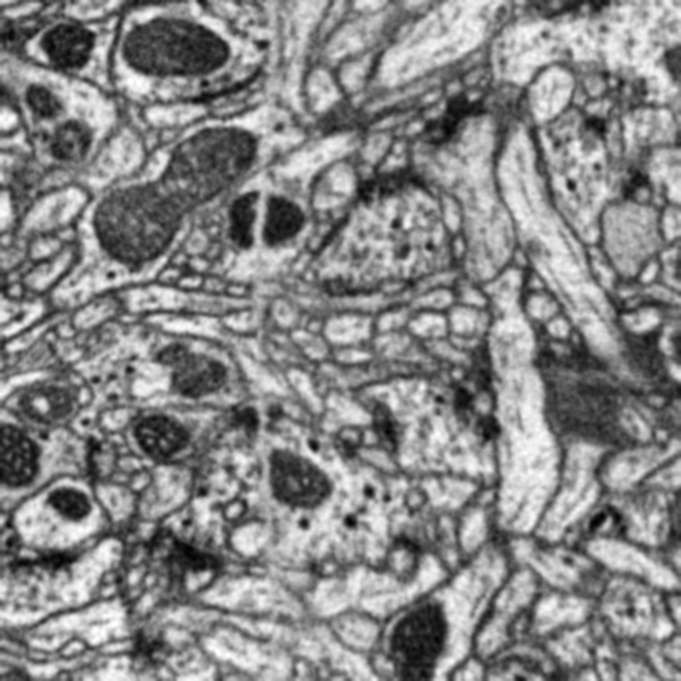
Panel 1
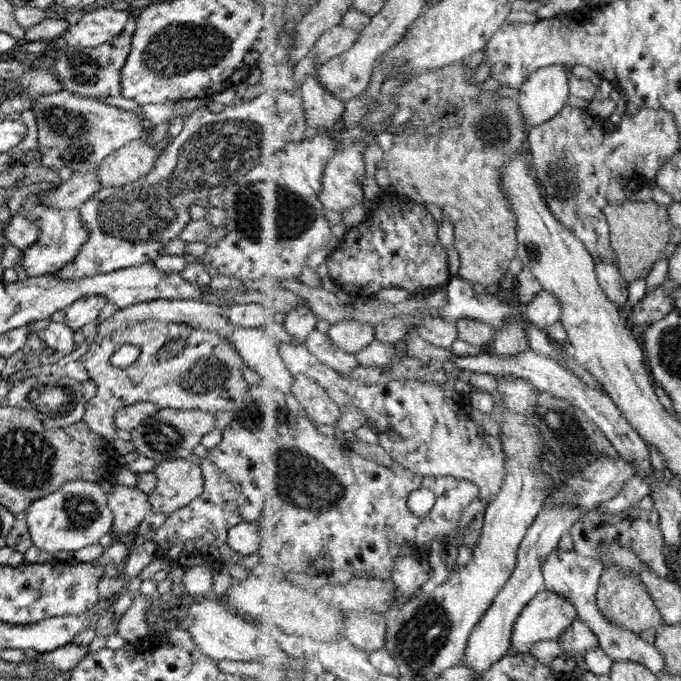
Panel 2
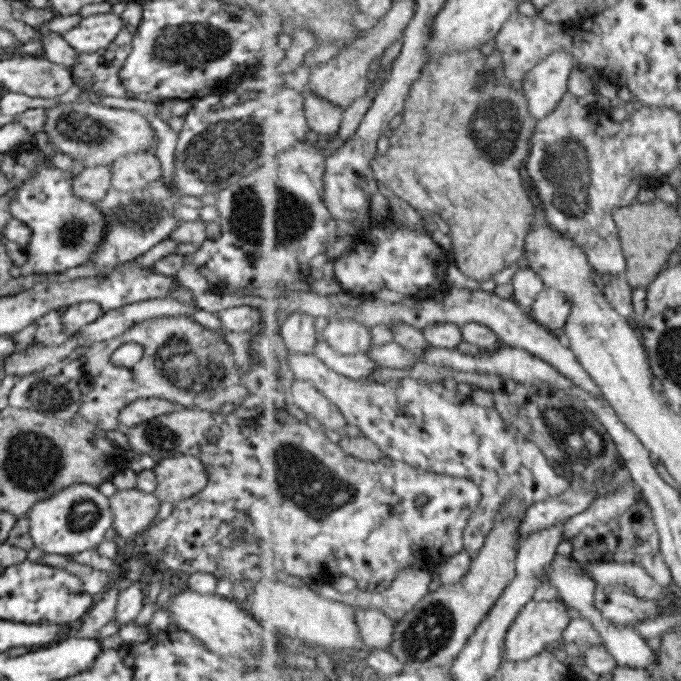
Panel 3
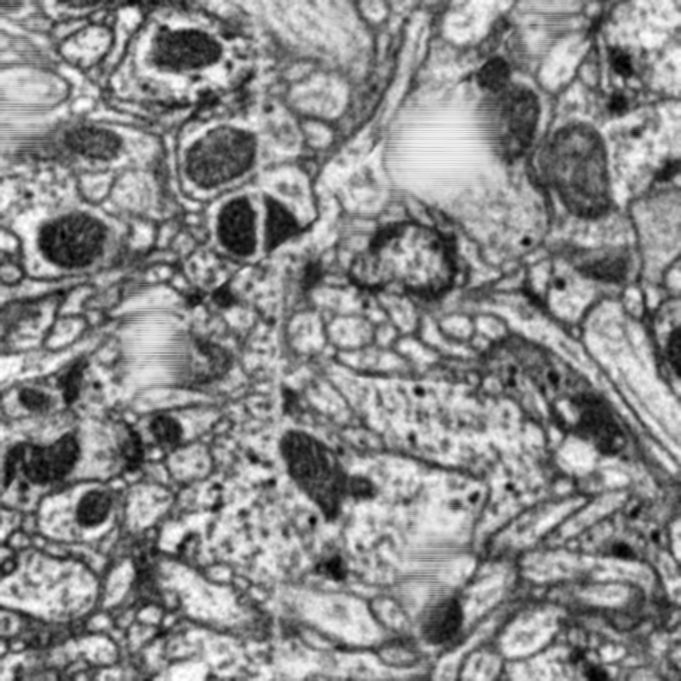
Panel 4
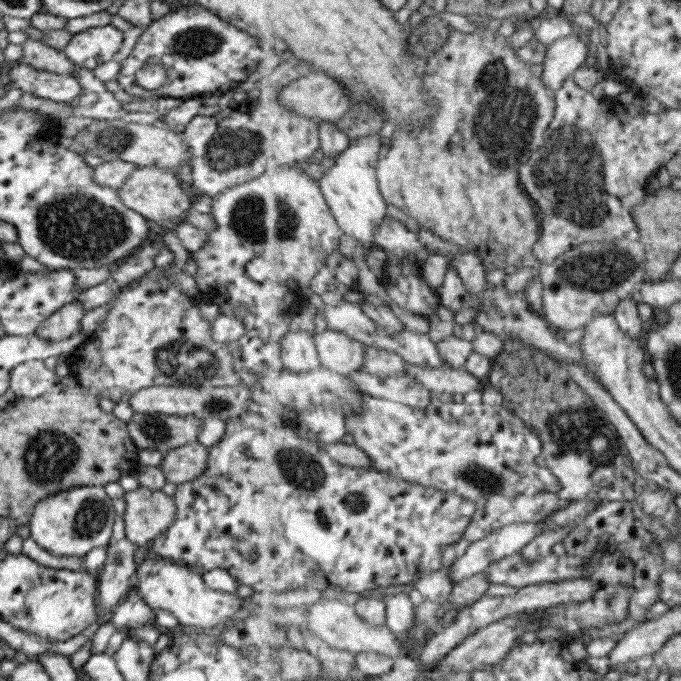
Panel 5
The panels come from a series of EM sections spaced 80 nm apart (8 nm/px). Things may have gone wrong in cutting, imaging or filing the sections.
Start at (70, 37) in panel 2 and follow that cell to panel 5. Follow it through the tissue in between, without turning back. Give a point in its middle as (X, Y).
(95, 46)

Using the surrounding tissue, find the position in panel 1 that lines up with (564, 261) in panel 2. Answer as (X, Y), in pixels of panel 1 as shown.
(566, 262)

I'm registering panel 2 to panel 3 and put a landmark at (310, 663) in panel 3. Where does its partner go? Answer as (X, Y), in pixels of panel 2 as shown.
(310, 663)

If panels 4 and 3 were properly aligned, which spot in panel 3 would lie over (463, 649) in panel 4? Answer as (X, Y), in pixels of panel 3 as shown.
(454, 657)

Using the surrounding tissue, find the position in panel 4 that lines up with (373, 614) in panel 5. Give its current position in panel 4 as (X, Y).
(394, 609)

